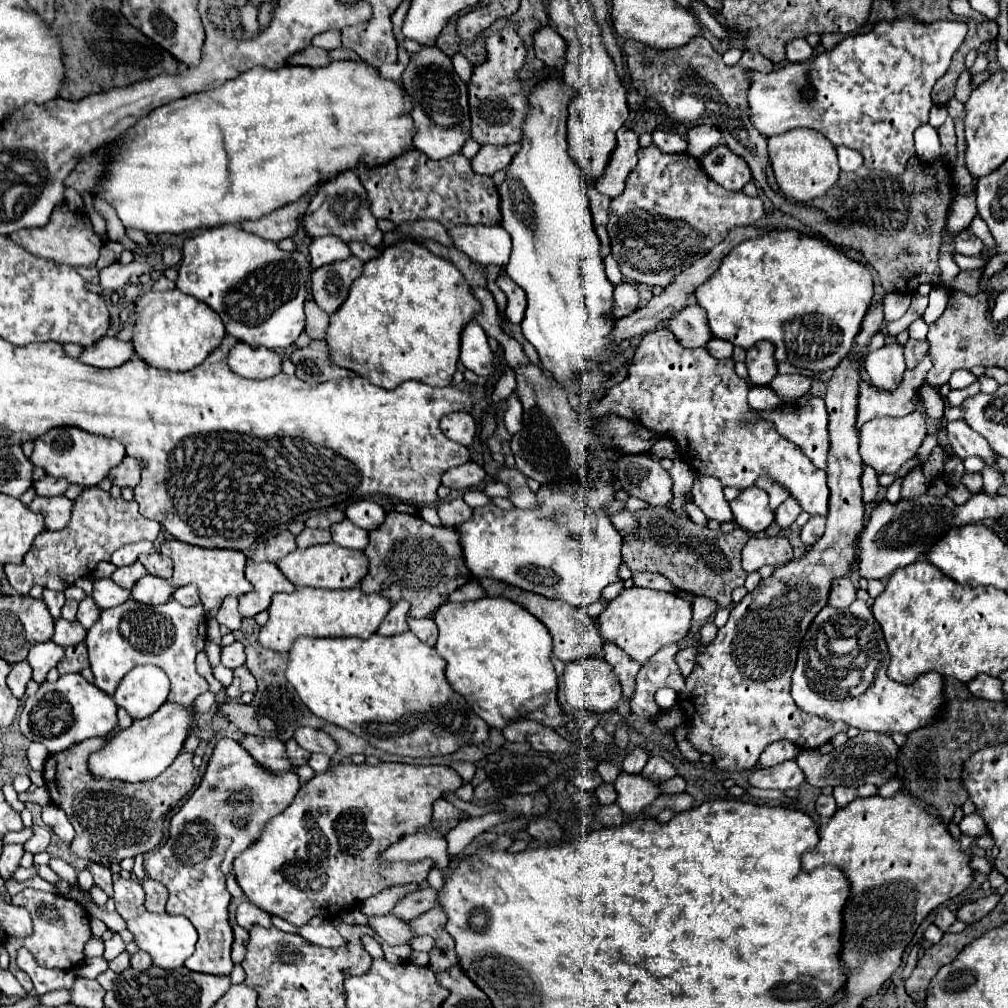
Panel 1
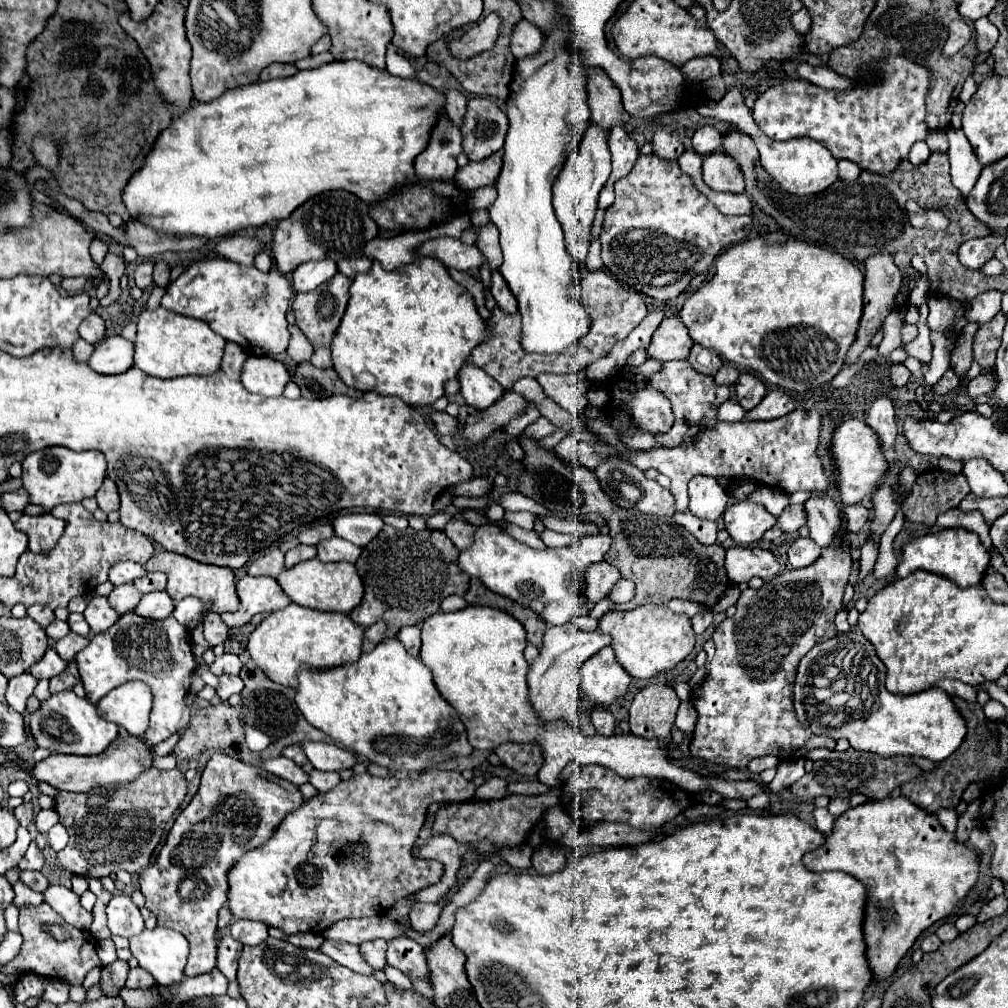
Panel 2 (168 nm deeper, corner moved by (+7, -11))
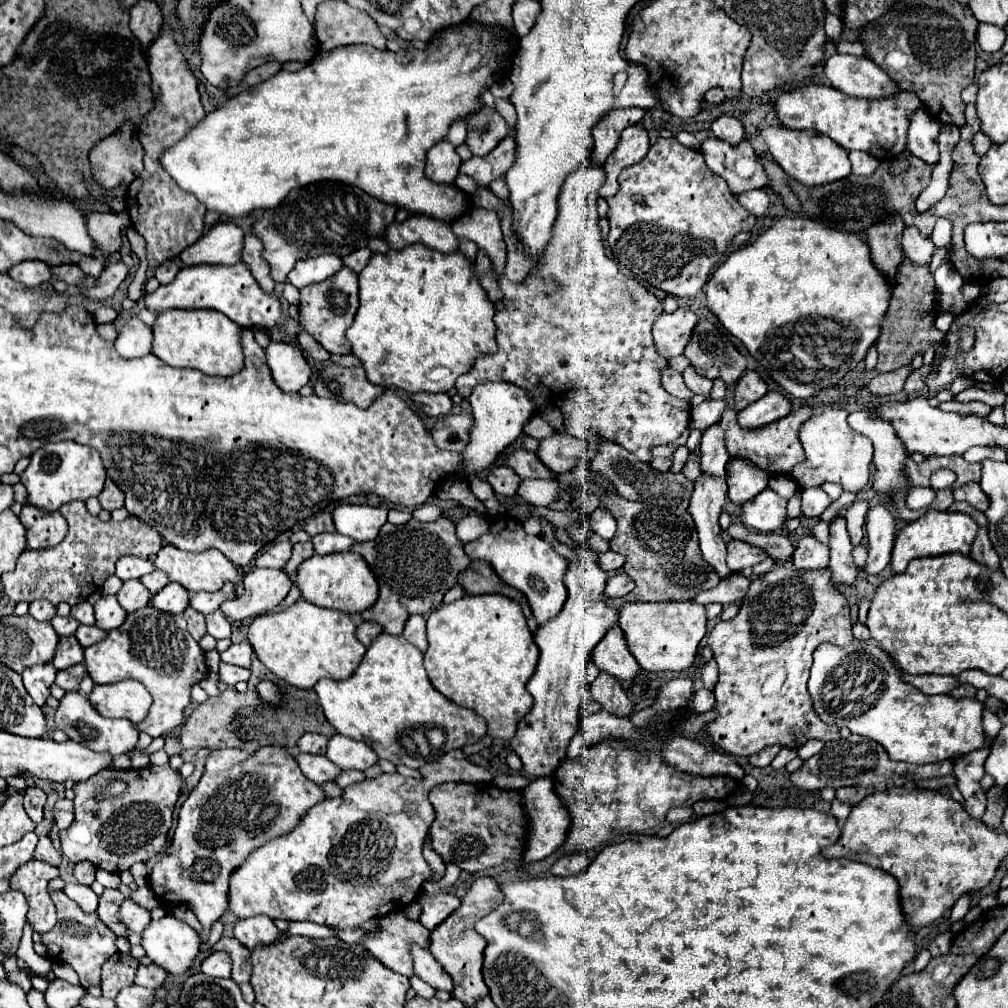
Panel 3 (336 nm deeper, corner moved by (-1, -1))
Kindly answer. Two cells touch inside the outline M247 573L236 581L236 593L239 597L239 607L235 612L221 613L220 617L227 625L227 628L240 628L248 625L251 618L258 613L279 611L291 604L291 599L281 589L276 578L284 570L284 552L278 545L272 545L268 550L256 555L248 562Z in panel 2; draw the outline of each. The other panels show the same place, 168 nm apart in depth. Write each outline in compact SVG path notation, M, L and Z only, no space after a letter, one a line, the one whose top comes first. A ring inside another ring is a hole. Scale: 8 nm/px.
M272 545L268 550L252 558L247 565L248 575L277 578L284 570L284 552L278 545Z
M243 575L241 579L236 581L236 593L240 602L236 611L220 614L227 628L244 627L249 624L254 615L261 612L272 614L272 612L279 611L292 603L289 596L283 592L283 589L281 589L279 583L277 583L276 578L269 576Z

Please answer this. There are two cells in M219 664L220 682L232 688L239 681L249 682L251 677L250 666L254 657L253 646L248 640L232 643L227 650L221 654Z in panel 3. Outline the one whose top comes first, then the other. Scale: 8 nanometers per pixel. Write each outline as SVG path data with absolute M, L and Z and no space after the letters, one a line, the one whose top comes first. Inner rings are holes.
M248 640L232 643L227 650L221 654L221 662L231 665L238 665L242 668L250 668L252 665L252 658L254 657L253 646Z
M225 662L219 664L218 674L220 682L226 684L229 688L232 688L239 681L249 682L251 677L250 668L242 668Z

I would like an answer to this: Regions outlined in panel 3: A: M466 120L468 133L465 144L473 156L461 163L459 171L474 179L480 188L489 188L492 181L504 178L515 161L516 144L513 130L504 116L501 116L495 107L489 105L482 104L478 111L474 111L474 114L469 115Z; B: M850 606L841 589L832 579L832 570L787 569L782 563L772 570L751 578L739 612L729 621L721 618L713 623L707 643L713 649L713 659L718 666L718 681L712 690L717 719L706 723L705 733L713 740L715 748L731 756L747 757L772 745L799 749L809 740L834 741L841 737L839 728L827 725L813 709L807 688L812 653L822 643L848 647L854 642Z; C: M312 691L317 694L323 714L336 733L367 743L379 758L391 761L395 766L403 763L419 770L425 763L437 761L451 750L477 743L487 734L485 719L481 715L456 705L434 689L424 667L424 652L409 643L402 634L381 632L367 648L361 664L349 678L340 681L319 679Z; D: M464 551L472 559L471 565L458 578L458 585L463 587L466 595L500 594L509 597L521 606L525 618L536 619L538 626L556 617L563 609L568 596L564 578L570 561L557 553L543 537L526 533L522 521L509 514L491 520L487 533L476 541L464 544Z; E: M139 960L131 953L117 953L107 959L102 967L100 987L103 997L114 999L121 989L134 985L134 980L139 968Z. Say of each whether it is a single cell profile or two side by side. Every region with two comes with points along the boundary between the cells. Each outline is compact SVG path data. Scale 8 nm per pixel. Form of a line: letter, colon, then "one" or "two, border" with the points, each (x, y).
A: two, border (512, 135), (508, 134), (505, 136), (486, 154), (473, 156)
B: one
C: one
D: two, border (472, 560), (484, 560), (506, 584), (520, 590), (534, 617)
E: one

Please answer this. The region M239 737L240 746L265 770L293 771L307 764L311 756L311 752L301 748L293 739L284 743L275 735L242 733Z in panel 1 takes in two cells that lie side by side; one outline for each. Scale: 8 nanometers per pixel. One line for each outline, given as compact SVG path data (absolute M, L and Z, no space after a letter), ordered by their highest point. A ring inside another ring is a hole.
M242 733L239 737L240 746L265 770L294 770L288 759L286 745L277 736Z
M293 739L287 740L287 742L285 742L285 745L289 762L292 763L294 770L308 763L311 752L308 752L304 750L304 748L301 748L298 743L293 741Z

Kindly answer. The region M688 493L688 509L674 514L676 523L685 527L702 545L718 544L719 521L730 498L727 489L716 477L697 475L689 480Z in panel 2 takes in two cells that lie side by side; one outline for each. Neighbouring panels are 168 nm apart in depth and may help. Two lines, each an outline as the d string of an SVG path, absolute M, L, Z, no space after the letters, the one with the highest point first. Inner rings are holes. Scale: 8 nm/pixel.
M697 475L689 480L688 493L688 508L693 515L709 521L721 521L730 495L727 489L719 484L718 478Z
M689 508L682 510L682 512L676 512L674 519L678 525L682 525L693 537L696 537L696 541L699 541L702 545L718 544L717 532L720 528L719 522L700 519L693 515Z

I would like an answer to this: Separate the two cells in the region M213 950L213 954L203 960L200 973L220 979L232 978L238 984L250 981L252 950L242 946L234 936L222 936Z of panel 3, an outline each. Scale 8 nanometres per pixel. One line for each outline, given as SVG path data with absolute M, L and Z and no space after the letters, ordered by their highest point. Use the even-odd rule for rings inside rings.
M222 936L213 945L214 951L228 953L232 963L231 978L238 984L248 983L251 978L251 952L248 947L242 946L234 936Z
M214 951L200 966L200 973L209 977L227 979L232 975L232 963L228 953Z

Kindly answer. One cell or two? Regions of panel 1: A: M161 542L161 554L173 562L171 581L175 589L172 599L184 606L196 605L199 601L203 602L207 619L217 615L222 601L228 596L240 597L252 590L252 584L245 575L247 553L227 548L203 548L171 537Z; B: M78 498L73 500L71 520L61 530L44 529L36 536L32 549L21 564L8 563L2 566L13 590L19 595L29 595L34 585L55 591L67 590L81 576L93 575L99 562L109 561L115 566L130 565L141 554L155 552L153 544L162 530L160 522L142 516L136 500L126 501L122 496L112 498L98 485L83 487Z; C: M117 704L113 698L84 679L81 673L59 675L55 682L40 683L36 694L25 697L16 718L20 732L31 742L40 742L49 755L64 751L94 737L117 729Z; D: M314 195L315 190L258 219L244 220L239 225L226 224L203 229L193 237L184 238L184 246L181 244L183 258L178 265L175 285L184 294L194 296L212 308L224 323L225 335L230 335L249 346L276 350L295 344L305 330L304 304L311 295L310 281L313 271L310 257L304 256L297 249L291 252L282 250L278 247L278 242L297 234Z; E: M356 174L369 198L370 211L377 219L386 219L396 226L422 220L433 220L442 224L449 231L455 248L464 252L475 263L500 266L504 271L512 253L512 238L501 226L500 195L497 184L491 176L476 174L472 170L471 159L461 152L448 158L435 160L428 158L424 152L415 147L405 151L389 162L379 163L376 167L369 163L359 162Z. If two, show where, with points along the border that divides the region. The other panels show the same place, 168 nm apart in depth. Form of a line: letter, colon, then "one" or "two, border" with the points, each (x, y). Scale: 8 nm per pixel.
A: two, border (175, 587), (188, 583), (194, 584), (200, 600)
B: two, border (152, 543), (147, 539), (124, 543), (110, 555), (109, 560)
C: one
D: two, border (238, 225), (247, 231), (277, 243)
E: two, border (500, 225), (498, 223), (463, 224), (449, 231)

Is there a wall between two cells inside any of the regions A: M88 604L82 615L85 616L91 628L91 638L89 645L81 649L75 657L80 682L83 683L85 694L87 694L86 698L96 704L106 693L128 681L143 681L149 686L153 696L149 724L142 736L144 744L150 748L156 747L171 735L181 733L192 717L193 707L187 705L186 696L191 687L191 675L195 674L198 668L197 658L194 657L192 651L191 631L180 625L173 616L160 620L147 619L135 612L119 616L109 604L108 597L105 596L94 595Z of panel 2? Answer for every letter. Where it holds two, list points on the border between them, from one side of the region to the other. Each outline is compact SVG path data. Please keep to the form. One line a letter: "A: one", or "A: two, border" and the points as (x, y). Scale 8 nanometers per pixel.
A: two, border (120, 616), (105, 630), (91, 636)

